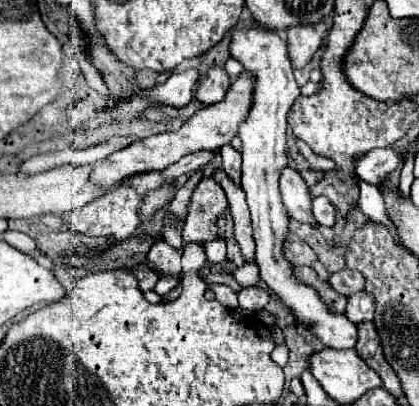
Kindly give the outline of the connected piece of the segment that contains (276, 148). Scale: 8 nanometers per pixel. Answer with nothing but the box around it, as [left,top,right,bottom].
[229,29,357,349]

